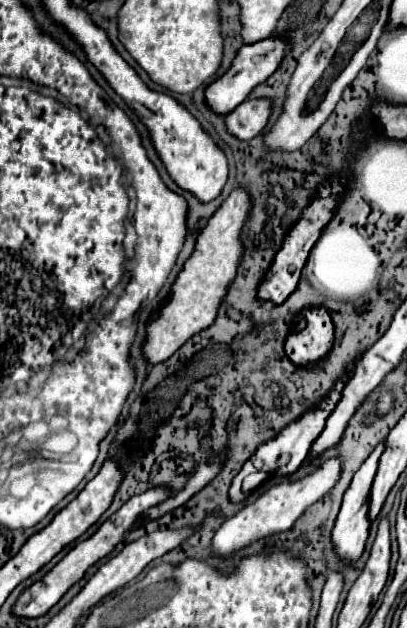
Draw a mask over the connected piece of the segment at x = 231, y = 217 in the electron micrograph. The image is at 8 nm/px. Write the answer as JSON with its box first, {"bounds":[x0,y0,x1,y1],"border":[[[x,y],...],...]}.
{"bounds":[141,188,251,366],"border":[[[237,188],[229,194],[229,198],[221,204],[221,208],[209,218],[205,228],[199,232],[193,254],[187,258],[183,270],[179,272],[177,280],[171,286],[171,296],[159,310],[157,320],[145,328],[145,344],[141,348],[141,354],[151,366],[165,362],[191,336],[209,328],[209,324],[215,322],[215,312],[223,300],[223,294],[227,292],[227,286],[235,278],[243,254],[239,234],[249,210],[251,210],[249,194],[243,188]]]}

